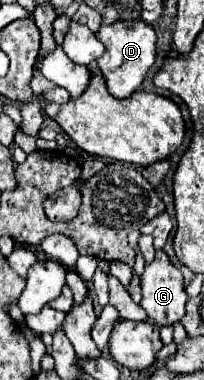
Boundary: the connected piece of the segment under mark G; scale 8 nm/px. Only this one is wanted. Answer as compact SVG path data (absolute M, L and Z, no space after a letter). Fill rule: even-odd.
M156 251L156 259L146 265L142 275L142 307L148 321L168 327L186 313L188 295L184 291L182 273L172 265L164 251Z

